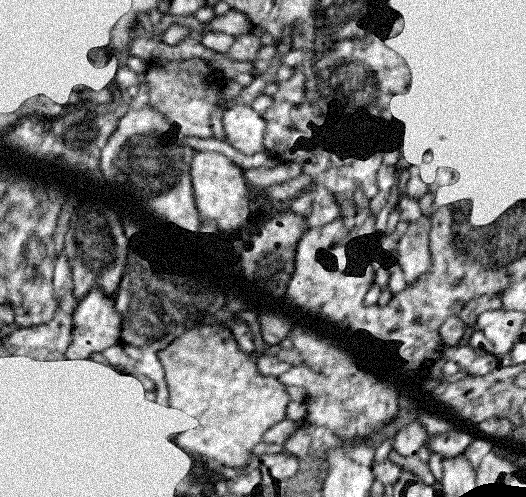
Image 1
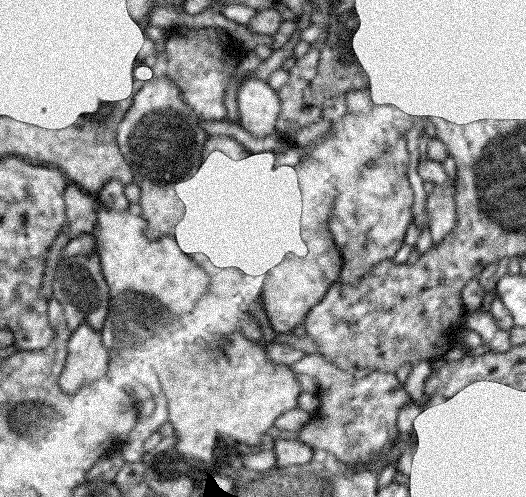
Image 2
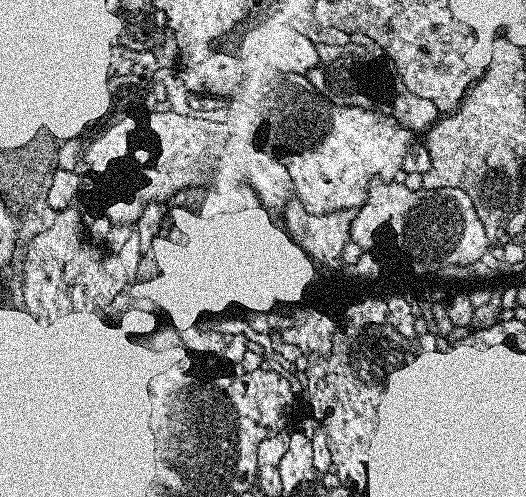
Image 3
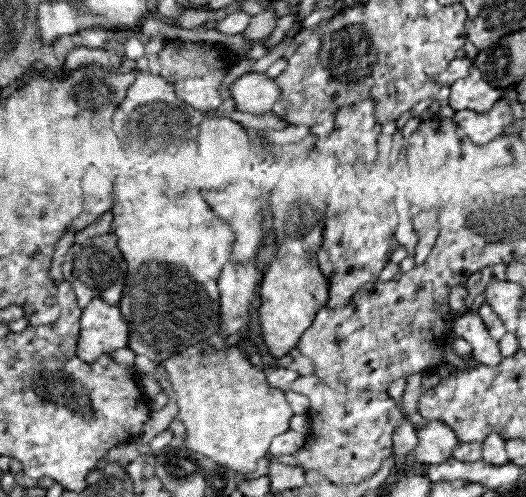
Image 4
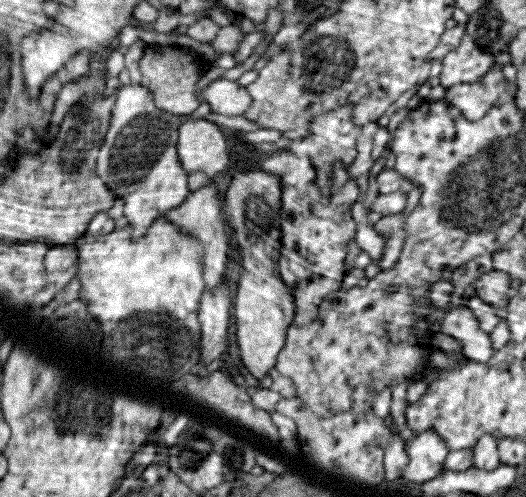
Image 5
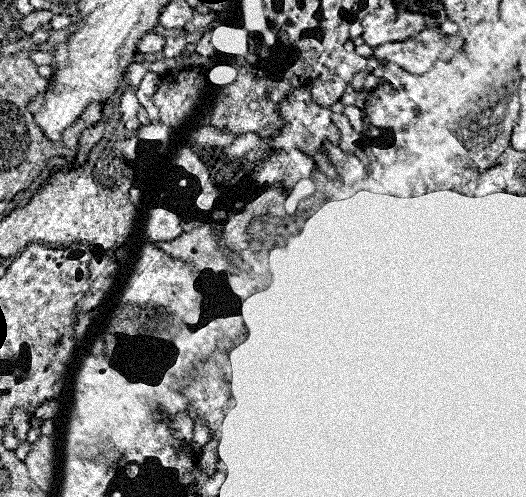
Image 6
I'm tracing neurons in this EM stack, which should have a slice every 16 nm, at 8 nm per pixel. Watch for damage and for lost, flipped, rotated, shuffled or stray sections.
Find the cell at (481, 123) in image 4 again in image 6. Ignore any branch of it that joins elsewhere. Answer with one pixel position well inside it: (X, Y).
(414, 55)

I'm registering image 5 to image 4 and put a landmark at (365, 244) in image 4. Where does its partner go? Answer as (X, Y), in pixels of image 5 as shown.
(323, 251)

